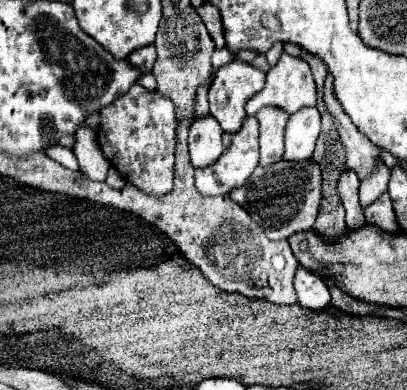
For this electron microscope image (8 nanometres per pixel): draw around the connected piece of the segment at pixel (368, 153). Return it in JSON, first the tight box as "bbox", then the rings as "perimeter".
{"bbox":[325,76,381,180],"perimeter":[[[327,76],[325,80],[325,104],[329,108],[329,114],[333,116],[341,142],[345,146],[347,152],[347,168],[357,172],[359,180],[369,178],[369,174],[375,170],[375,164],[381,160],[379,156],[379,148],[371,144],[371,140],[367,136],[363,136],[349,120],[349,116],[345,116],[341,104],[337,102],[337,98],[333,96],[333,78]]]}

